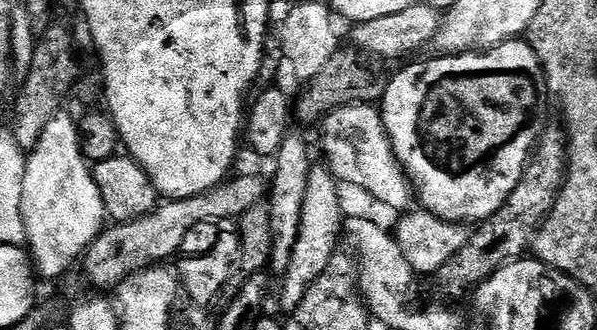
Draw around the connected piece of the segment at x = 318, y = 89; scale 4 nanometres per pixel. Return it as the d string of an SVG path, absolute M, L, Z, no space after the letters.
M356 49L352 51L337 50L326 67L311 80L305 89L299 103L297 100L294 109L294 119L304 127L317 128L325 121L328 114L347 104L377 104L386 95L387 82L382 81L378 73L368 67L365 56Z

